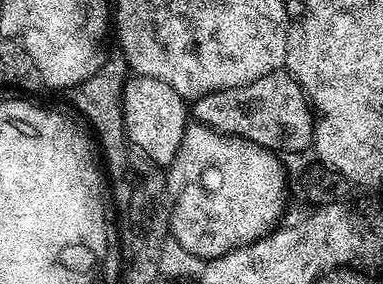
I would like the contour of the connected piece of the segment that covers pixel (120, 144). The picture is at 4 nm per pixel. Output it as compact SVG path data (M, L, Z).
M120 53L104 56L101 64L105 66L105 69L95 69L91 77L87 77L82 83L75 84L71 89L71 95L73 95L73 103L77 106L78 113L93 126L93 131L101 142L101 151L105 154L108 174L112 176L117 171L122 171L123 165L131 162L131 156L129 156L131 144L125 133L125 121L119 121L119 113L123 113L125 80L130 78L131 72L124 55Z

